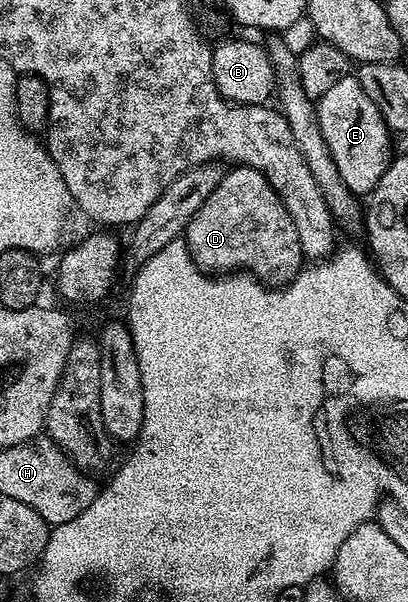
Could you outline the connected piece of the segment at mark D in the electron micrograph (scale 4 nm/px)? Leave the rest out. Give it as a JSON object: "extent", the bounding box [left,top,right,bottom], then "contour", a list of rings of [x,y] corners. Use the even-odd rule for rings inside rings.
{"extent":[184,164,304,286],"contour":[[[238,164],[225,171],[220,184],[216,185],[216,190],[200,205],[200,210],[192,216],[191,222],[186,226],[184,241],[190,249],[190,255],[194,257],[194,263],[201,270],[245,272],[253,274],[259,282],[267,286],[286,285],[304,266],[300,240],[296,236],[296,224],[292,224],[288,208],[284,208],[270,181],[251,166]]]}

